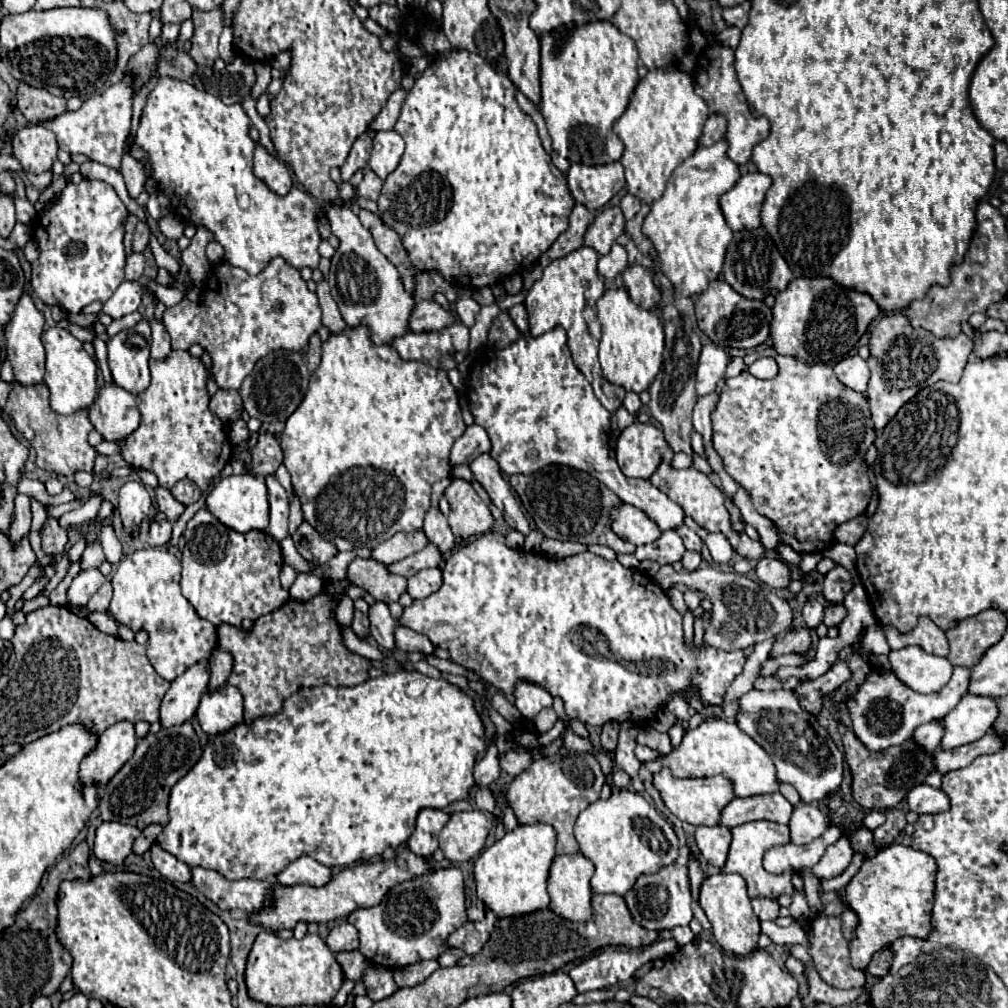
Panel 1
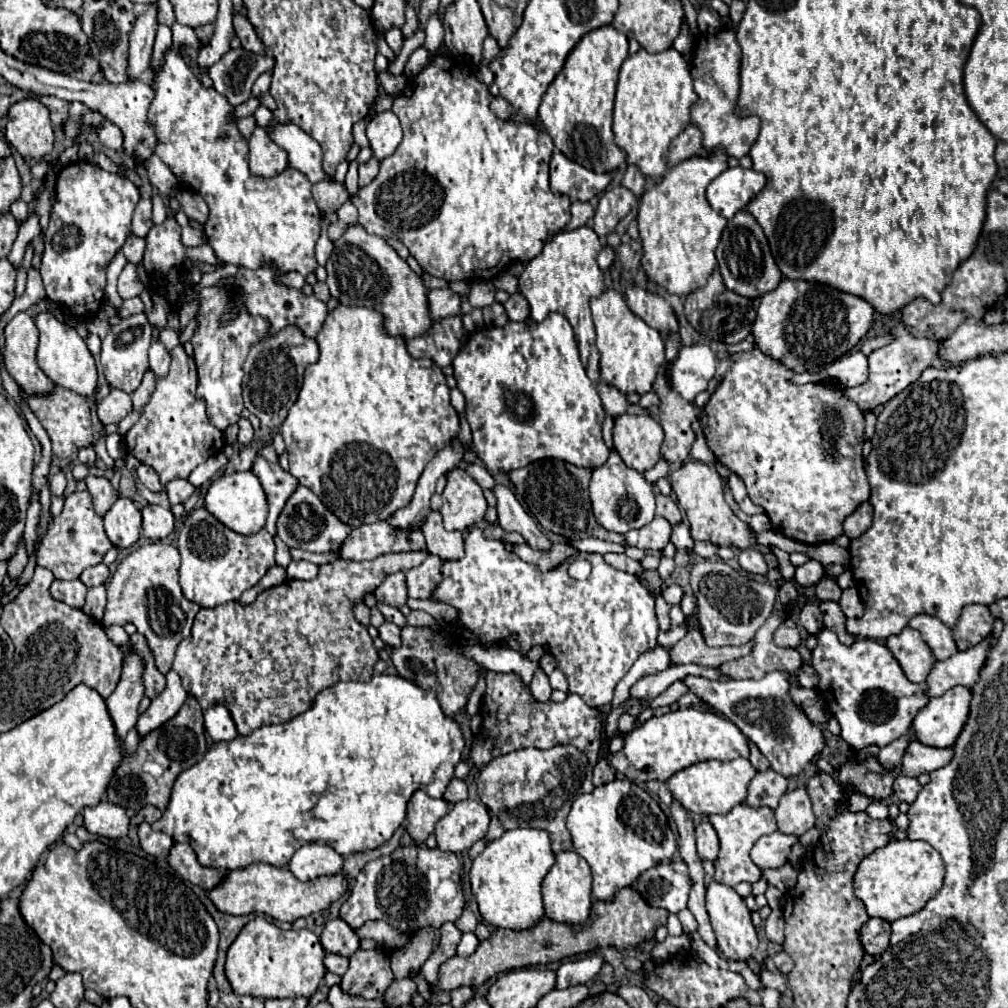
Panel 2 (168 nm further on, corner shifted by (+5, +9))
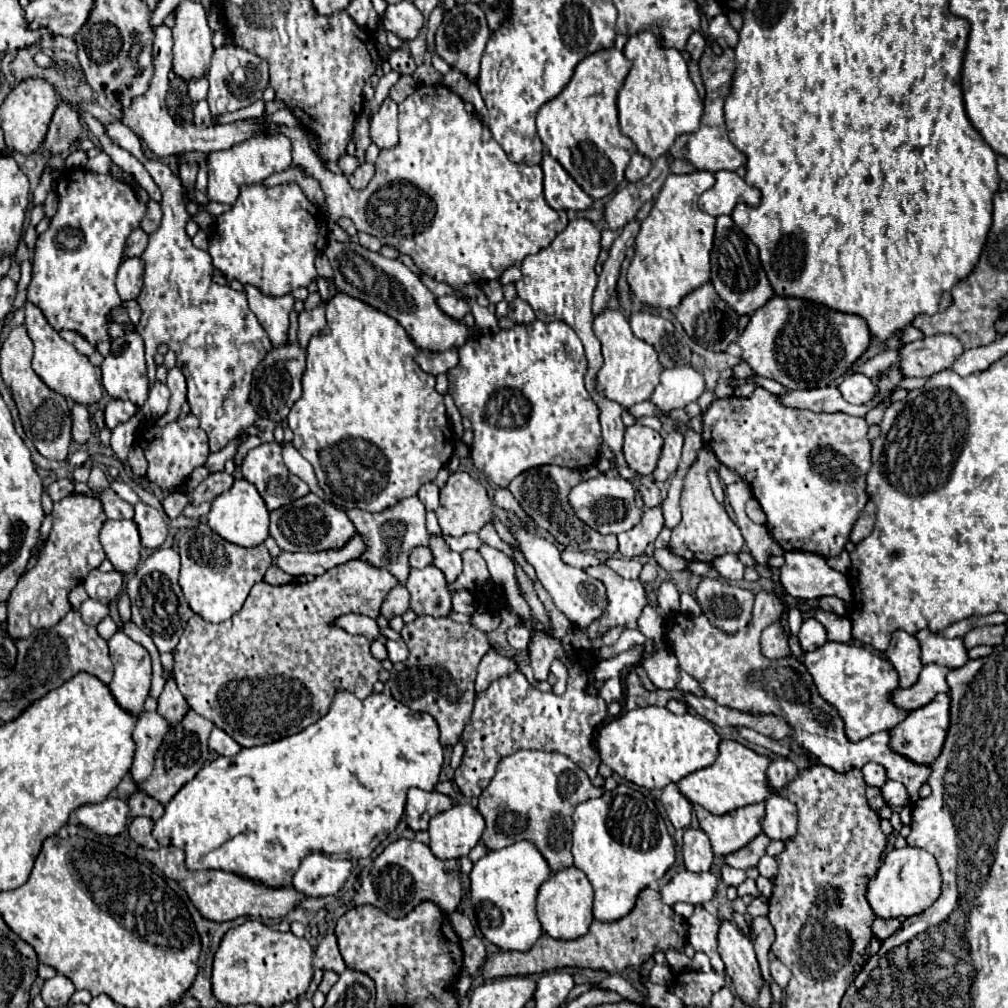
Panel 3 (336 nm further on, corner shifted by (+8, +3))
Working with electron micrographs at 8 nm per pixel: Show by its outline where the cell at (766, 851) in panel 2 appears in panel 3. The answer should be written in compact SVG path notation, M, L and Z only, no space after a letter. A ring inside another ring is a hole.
M759 834L751 844L747 844L745 848L741 848L739 852L731 854L725 858L725 862L733 868L741 868L741 870L749 870L755 868L761 860L761 856L765 856L765 850L769 846L771 838L767 838L767 834Z

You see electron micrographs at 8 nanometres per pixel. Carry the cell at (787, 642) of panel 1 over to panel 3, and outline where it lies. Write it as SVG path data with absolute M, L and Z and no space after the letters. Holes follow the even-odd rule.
M771 624L763 630L763 654L771 660L785 658L791 654L789 650L789 634L781 624Z

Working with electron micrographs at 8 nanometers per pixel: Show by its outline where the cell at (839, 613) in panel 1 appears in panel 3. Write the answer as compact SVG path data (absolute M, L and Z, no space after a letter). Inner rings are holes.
M817 610L815 618L825 626L827 640L831 642L851 642L851 620L825 610Z

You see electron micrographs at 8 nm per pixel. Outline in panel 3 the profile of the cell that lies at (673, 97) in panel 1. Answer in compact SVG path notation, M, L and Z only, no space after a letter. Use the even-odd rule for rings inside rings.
M651 32L631 36L623 54L633 66L617 96L619 126L621 132L633 140L639 154L657 160L661 154L669 152L679 134L695 132L699 128L703 102L689 78L687 62L681 52L675 48L661 48Z

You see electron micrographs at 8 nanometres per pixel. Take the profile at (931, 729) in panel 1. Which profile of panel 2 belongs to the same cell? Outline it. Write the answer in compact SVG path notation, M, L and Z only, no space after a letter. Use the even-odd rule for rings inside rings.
M908 732L908 734L902 736L900 740L894 740L894 742L890 742L888 746L884 746L884 748L880 750L880 754L878 754L878 762L880 762L886 770L894 770L894 768L900 764L902 752L906 750L906 744L908 744L912 738L914 738L912 732Z

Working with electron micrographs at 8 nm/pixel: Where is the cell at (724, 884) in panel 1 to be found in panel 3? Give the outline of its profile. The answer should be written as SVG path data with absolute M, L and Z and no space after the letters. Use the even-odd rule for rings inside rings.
M723 920L719 926L719 954L725 962L725 972L733 980L741 1000L745 1004L755 1004L763 986L755 948L731 920Z

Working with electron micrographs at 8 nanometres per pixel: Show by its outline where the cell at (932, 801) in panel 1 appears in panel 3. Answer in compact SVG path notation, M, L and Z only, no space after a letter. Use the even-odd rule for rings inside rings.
M889 780L883 788L881 788L881 794L885 798L885 802L889 806L909 806L911 800L909 800L909 794L907 794L907 788L901 784L901 782L895 782L895 780Z

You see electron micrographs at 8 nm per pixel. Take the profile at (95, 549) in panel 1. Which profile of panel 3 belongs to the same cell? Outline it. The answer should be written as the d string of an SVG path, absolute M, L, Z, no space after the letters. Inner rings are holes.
M71 494L59 502L55 502L53 508L53 528L49 538L45 540L43 550L39 552L39 558L35 566L21 576L17 586L13 588L9 596L9 614L7 614L7 632L15 638L25 638L37 628L49 628L55 626L69 610L71 604L67 600L67 592L81 584L85 576L99 568L105 560L103 546L99 542L99 530L103 526L105 514L101 510L101 504L93 496L79 496Z

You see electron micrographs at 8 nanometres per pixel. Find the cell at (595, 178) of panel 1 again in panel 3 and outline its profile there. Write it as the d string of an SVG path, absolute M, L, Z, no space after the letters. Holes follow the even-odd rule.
M543 156L541 168L545 174L545 200L555 210L585 210L593 204L593 198L551 158Z

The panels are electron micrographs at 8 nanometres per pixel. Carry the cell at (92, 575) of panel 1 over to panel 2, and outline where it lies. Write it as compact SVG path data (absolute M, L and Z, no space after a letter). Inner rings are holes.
M96 564L96 566L90 566L82 572L80 580L90 588L90 586L100 586L100 584L106 584L110 578L110 570L106 564Z

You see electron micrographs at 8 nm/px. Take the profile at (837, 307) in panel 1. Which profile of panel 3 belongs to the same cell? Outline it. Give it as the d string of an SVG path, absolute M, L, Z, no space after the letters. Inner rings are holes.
M773 296L765 306L755 310L747 328L739 336L737 344L743 348L743 360L753 368L757 376L777 380L779 384L791 390L807 390L819 388L835 382L839 376L847 372L847 368L867 350L871 340L867 322L857 314L845 314L827 308L825 304L803 300L803 298L785 298Z

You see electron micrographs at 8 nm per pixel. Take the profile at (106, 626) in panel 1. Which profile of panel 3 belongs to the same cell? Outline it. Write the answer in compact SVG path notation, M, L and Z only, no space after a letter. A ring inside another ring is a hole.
M117 630L107 644L109 644L109 654L111 654L111 660L113 660L113 666L115 666L115 676L109 684L109 690L111 690L113 698L117 700L117 704L125 712L137 716L137 714L143 712L143 702L149 696L149 686L151 686L151 658L149 658L149 652L141 644L133 642L121 630Z

